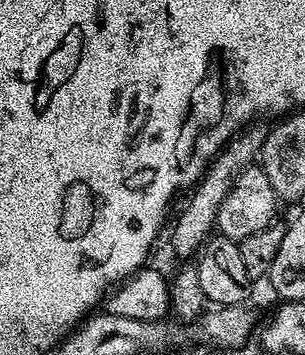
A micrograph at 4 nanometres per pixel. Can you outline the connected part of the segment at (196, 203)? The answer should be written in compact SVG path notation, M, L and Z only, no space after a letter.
M253 123L244 126L236 136L228 140L228 144L221 149L211 165L204 170L192 198L185 205L172 229L172 249L180 257L195 258L199 250L204 248L204 242L213 236L216 229L216 216L222 207L222 199L230 195L230 187L242 175L242 171L253 168L257 164L258 155L266 143L269 126L264 123Z

